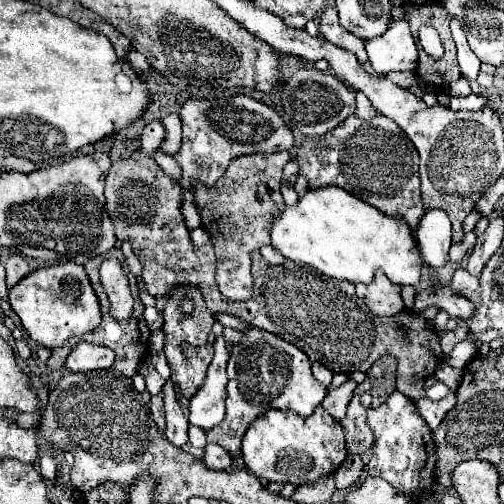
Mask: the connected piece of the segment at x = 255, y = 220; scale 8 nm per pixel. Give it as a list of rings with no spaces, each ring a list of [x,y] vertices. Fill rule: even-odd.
[[[288,151],[240,155],[234,159],[234,163],[230,163],[214,189],[192,183],[194,201],[202,217],[202,227],[210,235],[216,253],[218,289],[224,297],[232,301],[244,301],[252,297],[254,283],[250,275],[250,253],[268,245],[268,215],[284,207],[284,199],[280,195],[280,181],[282,167],[288,161]]]

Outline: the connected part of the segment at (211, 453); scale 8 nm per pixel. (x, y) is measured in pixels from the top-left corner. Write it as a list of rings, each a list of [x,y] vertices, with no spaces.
[[[208,443],[204,447],[206,455],[204,455],[204,463],[208,469],[218,469],[218,471],[224,471],[224,469],[230,469],[232,465],[232,455],[228,451],[224,451],[220,445],[216,443]]]

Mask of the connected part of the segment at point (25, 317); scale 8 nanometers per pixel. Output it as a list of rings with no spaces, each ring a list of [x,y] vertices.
[[[76,263],[36,269],[28,273],[16,287],[12,287],[8,297],[12,311],[18,315],[26,335],[46,349],[62,347],[66,339],[94,331],[102,319],[100,303],[92,291],[92,285],[88,283],[88,275],[84,267]]]

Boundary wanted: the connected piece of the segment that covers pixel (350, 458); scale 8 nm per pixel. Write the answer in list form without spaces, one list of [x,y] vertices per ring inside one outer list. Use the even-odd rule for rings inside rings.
[[[348,454],[344,462],[336,471],[334,471],[334,479],[336,479],[336,489],[348,489],[352,487],[363,473],[365,464],[360,455]]]

